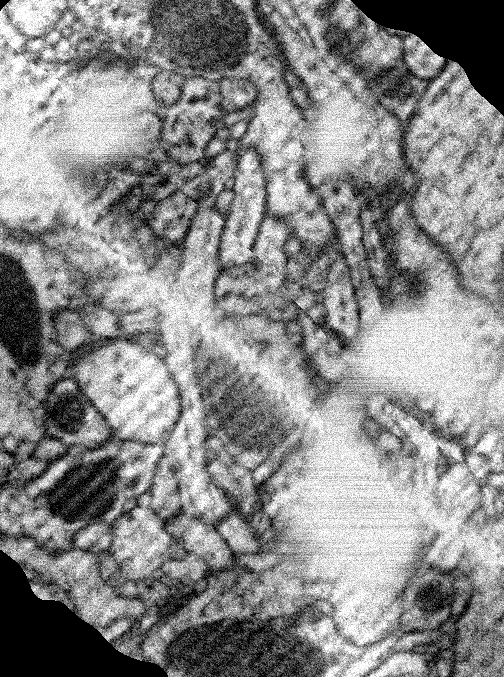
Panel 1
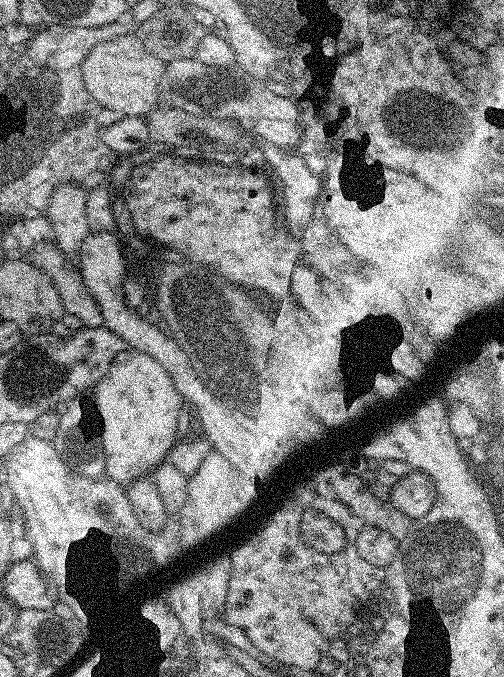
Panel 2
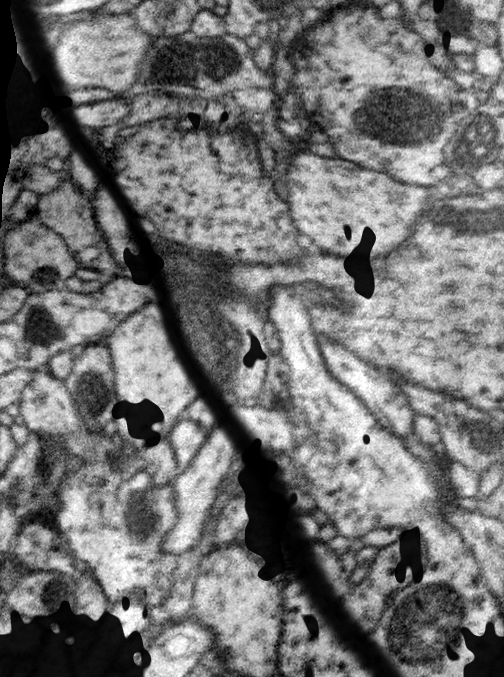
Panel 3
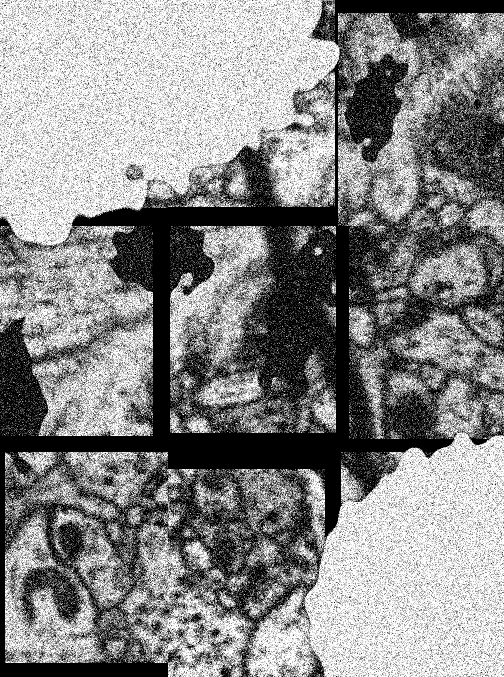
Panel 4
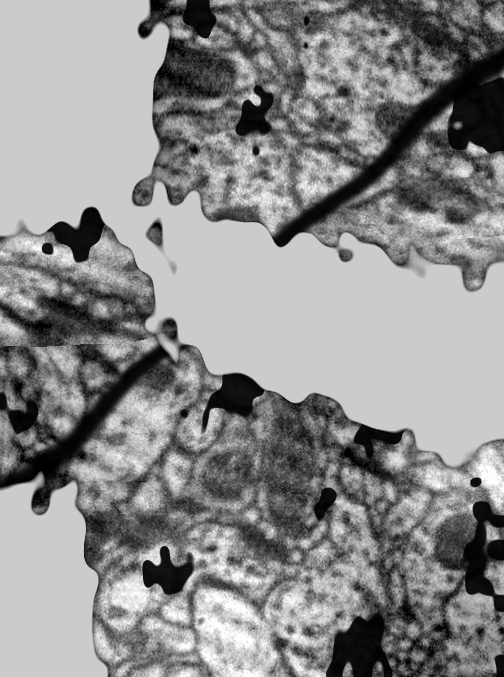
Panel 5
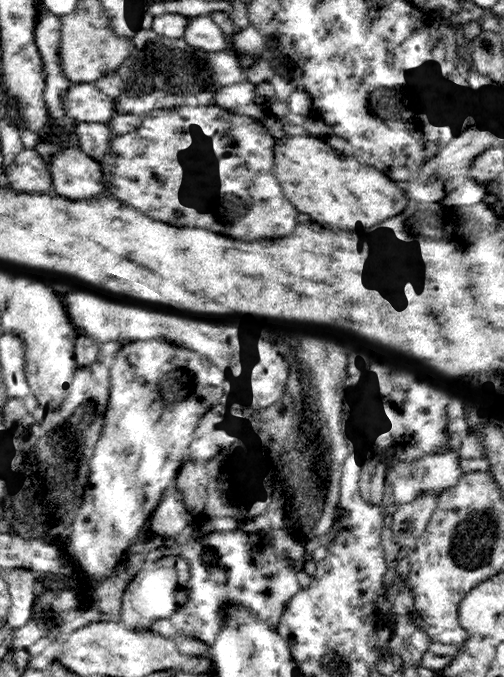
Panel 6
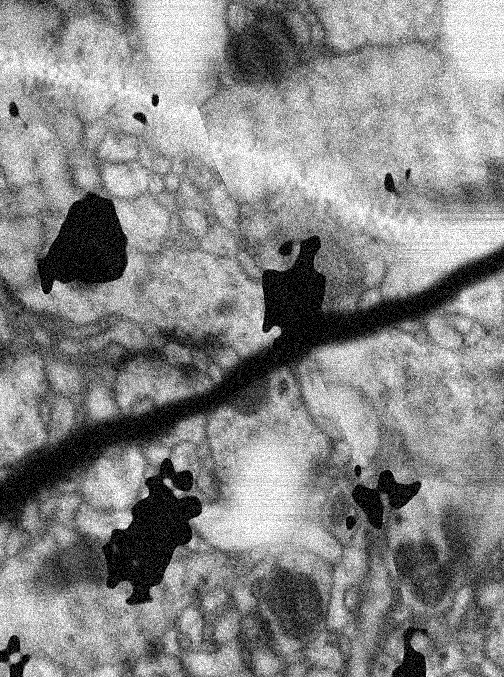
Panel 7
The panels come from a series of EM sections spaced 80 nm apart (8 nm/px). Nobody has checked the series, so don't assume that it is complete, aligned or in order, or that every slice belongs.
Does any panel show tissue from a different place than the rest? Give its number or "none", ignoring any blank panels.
7

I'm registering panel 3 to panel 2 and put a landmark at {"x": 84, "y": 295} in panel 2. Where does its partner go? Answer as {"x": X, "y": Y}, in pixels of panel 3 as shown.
{"x": 95, "y": 248}

